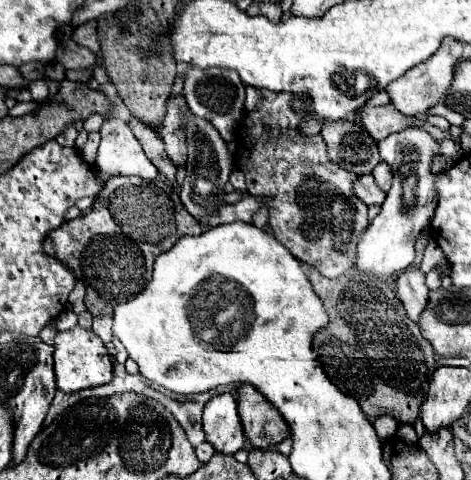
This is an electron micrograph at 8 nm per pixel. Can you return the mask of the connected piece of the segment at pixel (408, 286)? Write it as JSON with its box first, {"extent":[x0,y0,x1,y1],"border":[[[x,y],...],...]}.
{"extent":[396,268,430,322],"border":[[[418,268],[408,270],[398,278],[396,296],[404,304],[406,314],[408,314],[410,320],[414,320],[414,322],[420,320],[420,314],[424,312],[424,308],[428,304],[428,292],[430,290],[426,286],[426,278]]]}

